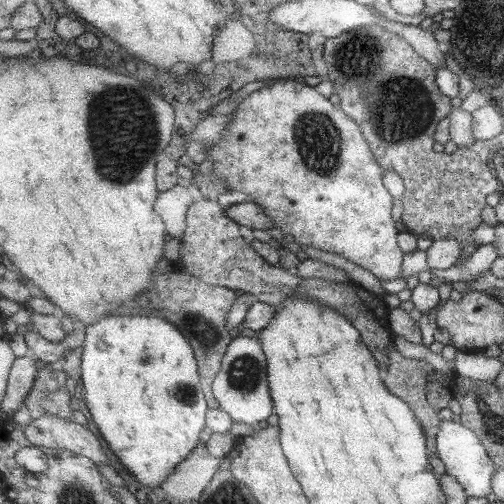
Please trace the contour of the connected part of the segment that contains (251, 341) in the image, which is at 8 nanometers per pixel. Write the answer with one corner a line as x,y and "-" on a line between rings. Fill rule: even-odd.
236,336
229,345
226,358
223,360
221,372
214,382
214,395
220,407
226,410
236,422
244,422
257,428
258,422
263,422
274,413
274,398
270,389
269,364
262,340
257,337

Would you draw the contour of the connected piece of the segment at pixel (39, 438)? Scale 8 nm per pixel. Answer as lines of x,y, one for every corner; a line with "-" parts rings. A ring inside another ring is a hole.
46,414
37,419
26,431
26,437
32,442
33,446
40,448
66,448
75,454
82,454
84,457
91,458
97,465
107,464
107,452
103,450
103,442
95,436
93,431
73,422
72,418
66,419
57,415

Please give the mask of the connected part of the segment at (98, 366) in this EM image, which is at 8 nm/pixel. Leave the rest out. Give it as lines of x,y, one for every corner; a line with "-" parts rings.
129,314
105,317
97,324
87,326
84,329
84,356
82,359
81,377
85,387
85,404
92,414
92,420
99,428
102,439
105,440
109,450
118,458
120,463
132,474
141,484
156,488
168,481
168,478
176,471
182,462
185,462
191,452
199,446
201,432
208,431
207,411
210,409
206,399
206,392
203,390
198,361
191,343
181,334
181,331
173,326
166,318
151,318
150,316
130,316

